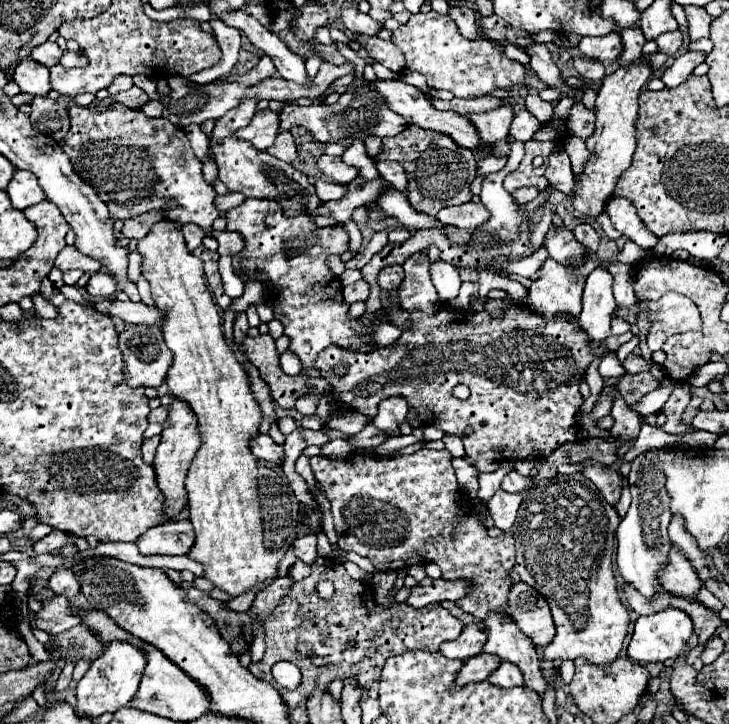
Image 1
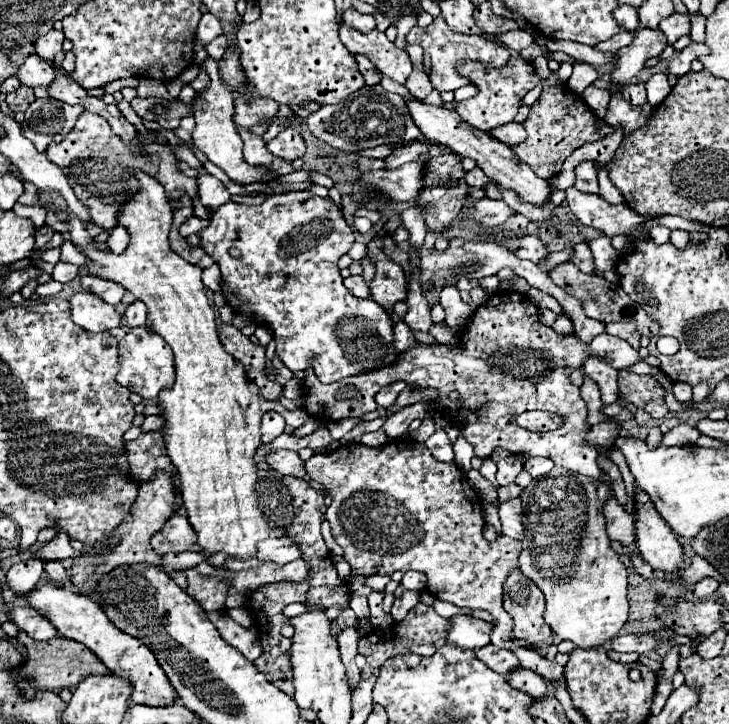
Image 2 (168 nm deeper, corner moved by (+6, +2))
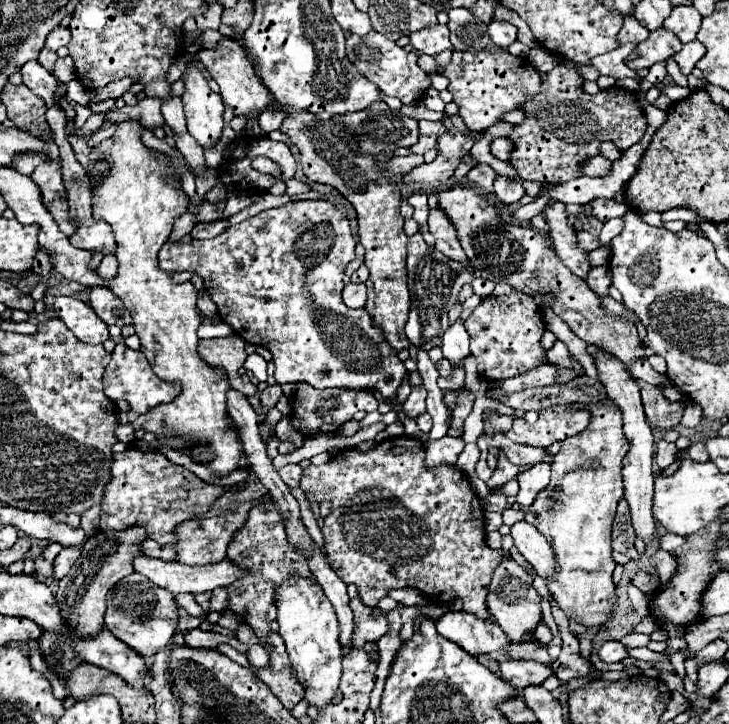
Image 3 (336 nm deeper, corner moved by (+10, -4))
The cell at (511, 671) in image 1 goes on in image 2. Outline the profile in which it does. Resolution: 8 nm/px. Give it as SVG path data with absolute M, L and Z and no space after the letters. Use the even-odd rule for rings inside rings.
M515 668L515 670L511 670L507 682L513 688L523 690L523 692L527 692L533 698L541 698L541 696L547 694L547 684L543 682L543 678L539 674L535 674L533 670L527 670L527 668Z

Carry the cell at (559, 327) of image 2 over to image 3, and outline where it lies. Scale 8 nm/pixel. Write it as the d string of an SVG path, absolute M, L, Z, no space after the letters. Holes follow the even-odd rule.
M555 342L555 346L547 352L547 364L553 364L553 366L561 366L561 368L569 368L571 366L571 356L565 348L563 342Z

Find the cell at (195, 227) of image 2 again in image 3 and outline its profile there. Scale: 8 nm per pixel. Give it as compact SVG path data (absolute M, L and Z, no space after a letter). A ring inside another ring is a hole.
M219 220L219 222L211 222L211 224L199 222L199 224L191 230L191 234L193 234L195 240L199 240L199 238L215 238L215 236L219 236L221 232L225 232L227 228L229 228L229 222L227 222L227 220Z

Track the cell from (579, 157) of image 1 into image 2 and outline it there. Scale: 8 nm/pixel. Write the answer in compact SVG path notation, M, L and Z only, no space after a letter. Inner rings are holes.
M581 162L575 166L575 188L581 192L593 192L599 194L597 186L597 170L593 162Z

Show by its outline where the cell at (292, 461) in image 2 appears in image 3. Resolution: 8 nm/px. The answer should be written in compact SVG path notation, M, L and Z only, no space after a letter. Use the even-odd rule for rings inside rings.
M287 464L287 466L283 466L281 470L279 470L279 476L281 476L281 480L289 486L289 488L293 488L293 486L299 486L299 478L301 478L301 466L299 464Z

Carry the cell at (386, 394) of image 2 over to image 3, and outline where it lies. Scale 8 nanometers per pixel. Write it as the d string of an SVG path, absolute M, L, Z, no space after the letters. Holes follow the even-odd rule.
M305 200L305 202L289 202L285 206L279 208L271 208L271 210L263 210L257 216L231 226L229 230L225 230L225 234L219 234L217 238L211 240L197 240L197 242L189 242L189 244L179 244L179 242L167 242L161 252L159 252L159 268L165 272L193 272L197 274L203 284L205 290L209 292L211 300L217 306L217 312L221 316L221 320L225 324L229 324L243 340L251 342L251 344L261 344L267 350L271 350L273 354L273 364L275 364L275 380L277 384L287 384L287 382L307 382L317 390L325 390L327 388L347 388L347 389L373 389L379 390L383 394L383 398L391 398L397 394L397 388L403 380L403 372L405 366L403 362L397 358L395 350L381 338L381 330L377 330L377 326L373 326L373 320L369 318L369 314L365 310L351 310L343 304L341 292L343 292L343 276L345 276L345 266L355 258L355 240L351 236L349 230L349 220L329 202L325 200Z

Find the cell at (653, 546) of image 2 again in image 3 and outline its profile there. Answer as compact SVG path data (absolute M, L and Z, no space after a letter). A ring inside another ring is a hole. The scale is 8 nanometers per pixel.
M599 350L597 358L595 358L595 368L597 368L597 376L599 376L601 384L607 390L607 396L623 412L623 432L625 432L625 436L627 436L627 440L631 444L629 454L625 456L625 462L623 462L625 500L631 506L631 518L633 518L635 534L641 536L647 542L647 540L651 540L655 536L655 518L651 514L651 506L653 506L653 470L651 470L651 466L653 466L653 452L655 452L653 430L645 420L639 386L633 380L633 376L625 370L625 364L621 360L613 358L613 354L607 354L605 350Z

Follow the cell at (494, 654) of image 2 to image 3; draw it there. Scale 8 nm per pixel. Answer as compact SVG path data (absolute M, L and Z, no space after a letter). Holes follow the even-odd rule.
M507 660L501 662L501 674L503 680L507 680L515 688L527 688L527 686L539 686L549 676L553 676L553 668L547 664L539 664L535 660Z

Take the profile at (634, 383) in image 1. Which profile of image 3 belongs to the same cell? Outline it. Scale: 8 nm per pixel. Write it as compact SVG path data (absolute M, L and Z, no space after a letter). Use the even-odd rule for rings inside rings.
M637 382L641 388L641 398L647 414L647 422L661 430L669 430L681 422L683 410L689 402L669 402L659 386L651 386L645 382Z

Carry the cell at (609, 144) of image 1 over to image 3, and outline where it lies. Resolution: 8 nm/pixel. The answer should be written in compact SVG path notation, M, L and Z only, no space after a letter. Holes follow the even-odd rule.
M657 28L649 34L649 38L645 42L641 42L637 46L637 54L639 58L627 62L629 68L633 70L639 70L639 68L649 68L657 62L663 62L667 60L669 56L673 56L675 52L681 50L681 40L677 38L675 32L671 30L665 30L665 28Z

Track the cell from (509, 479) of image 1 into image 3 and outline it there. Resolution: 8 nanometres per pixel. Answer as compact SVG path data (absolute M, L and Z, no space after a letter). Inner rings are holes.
M501 452L499 456L497 456L497 468L495 468L495 474L493 474L493 478L491 480L487 480L487 486L493 490L495 486L499 486L499 484L505 484L505 482L509 482L509 480L513 480L515 476L517 476L517 466L515 464L511 464L509 462L509 458L505 456L505 452Z

